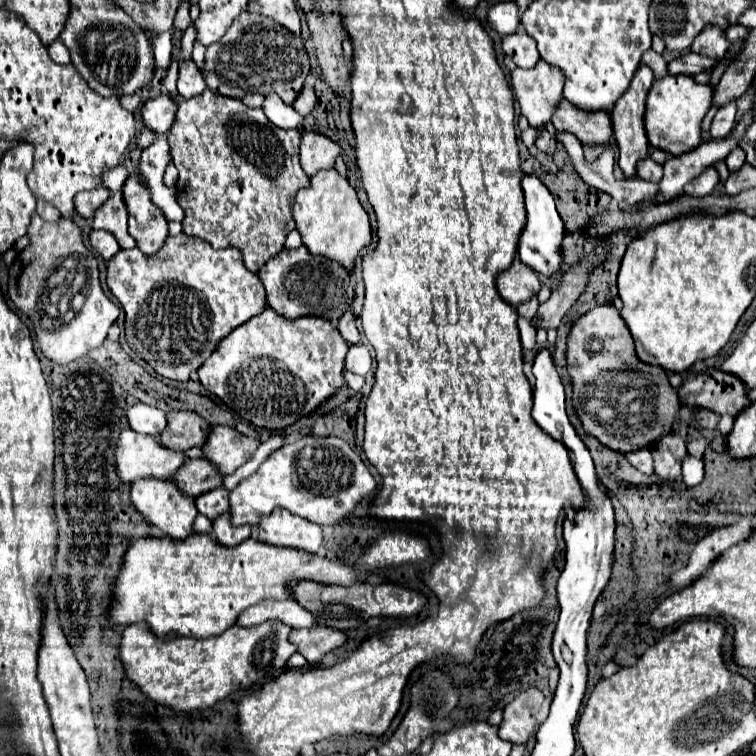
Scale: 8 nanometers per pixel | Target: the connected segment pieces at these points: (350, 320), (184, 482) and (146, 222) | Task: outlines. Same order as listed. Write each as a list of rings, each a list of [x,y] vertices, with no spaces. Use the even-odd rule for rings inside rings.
[[[347,312],[341,320],[339,320],[339,332],[341,336],[349,342],[349,344],[357,344],[359,342],[359,330],[355,326],[355,316],[351,312]]]
[[[203,456],[187,460],[183,464],[183,468],[179,468],[177,476],[173,476],[173,480],[179,484],[179,488],[183,488],[183,492],[187,492],[195,498],[203,492],[209,492],[209,490],[223,486],[223,476]]]
[[[131,174],[123,186],[129,210],[129,230],[143,254],[155,254],[167,240],[167,220],[155,208],[149,192],[137,174]]]

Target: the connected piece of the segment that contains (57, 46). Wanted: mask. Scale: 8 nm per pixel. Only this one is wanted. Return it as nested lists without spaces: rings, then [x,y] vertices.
[[[59,38],[53,44],[49,44],[47,50],[49,50],[49,56],[51,56],[53,62],[57,62],[57,64],[69,64],[71,62],[69,60],[69,52],[67,52],[65,44]]]

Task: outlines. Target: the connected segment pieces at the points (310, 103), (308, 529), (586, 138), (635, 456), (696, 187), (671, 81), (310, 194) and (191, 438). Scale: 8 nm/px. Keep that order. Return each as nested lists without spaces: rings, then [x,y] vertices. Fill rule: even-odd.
[[[305,84],[305,88],[297,94],[297,100],[293,102],[293,108],[295,108],[299,114],[307,116],[307,114],[313,110],[313,106],[315,106],[315,90],[313,90],[309,84]]]
[[[275,508],[259,522],[259,540],[317,554],[323,546],[323,530],[319,524],[313,524],[285,508]]]
[[[567,100],[559,102],[551,122],[557,130],[575,132],[583,146],[609,146],[615,138],[609,112],[583,112]]]
[[[643,448],[643,452],[631,452],[631,456],[627,456],[627,460],[637,468],[641,470],[643,474],[653,474],[653,456],[651,456],[651,450]]]
[[[711,166],[711,168],[707,168],[707,172],[697,176],[695,180],[691,180],[691,184],[687,184],[685,192],[691,196],[707,196],[713,192],[717,182],[719,182],[719,172],[715,170],[715,166]]]
[[[667,74],[661,80],[655,80],[647,96],[645,110],[645,130],[649,144],[655,148],[663,148],[669,154],[683,154],[691,148],[697,148],[703,142],[701,122],[711,108],[711,100],[713,88],[709,84],[699,84],[693,76]]]
[[[335,168],[321,170],[311,178],[311,186],[297,192],[293,204],[293,216],[303,244],[311,254],[323,254],[345,268],[353,268],[353,262],[361,250],[371,242],[371,222],[355,188]]]
[[[171,410],[167,414],[169,424],[161,434],[163,444],[175,450],[189,450],[193,446],[203,448],[211,432],[211,424],[195,412],[189,410]]]

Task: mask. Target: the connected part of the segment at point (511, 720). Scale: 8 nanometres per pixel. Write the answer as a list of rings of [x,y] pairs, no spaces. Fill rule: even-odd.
[[[539,688],[523,690],[513,702],[503,710],[503,722],[499,726],[499,736],[511,740],[513,744],[523,744],[537,728],[537,712],[545,696]]]

